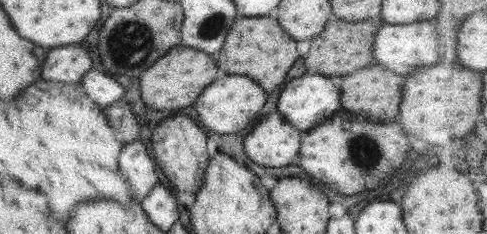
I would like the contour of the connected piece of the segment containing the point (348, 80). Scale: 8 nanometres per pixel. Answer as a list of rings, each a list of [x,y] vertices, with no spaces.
[[[379,67],[359,69],[359,71],[355,71],[343,79],[341,105],[347,111],[365,113],[373,123],[389,123],[389,121],[393,121],[393,117],[397,113],[397,105],[401,101],[401,87],[403,87],[403,77],[399,77],[391,71],[385,71]]]

